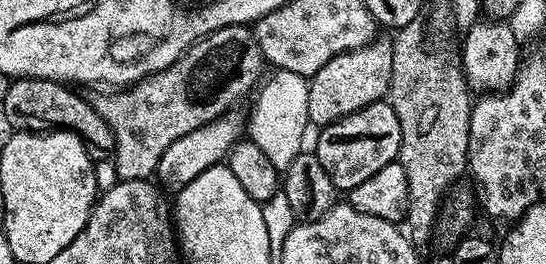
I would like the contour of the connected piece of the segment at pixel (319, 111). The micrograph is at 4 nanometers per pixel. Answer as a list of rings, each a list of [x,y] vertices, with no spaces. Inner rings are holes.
[[[376,40],[361,48],[353,48],[353,52],[341,52],[341,56],[333,56],[325,68],[311,75],[307,84],[307,100],[305,103],[305,118],[315,128],[322,128],[365,108],[369,104],[380,101],[387,94],[387,89],[393,76],[393,48],[391,42]]]

